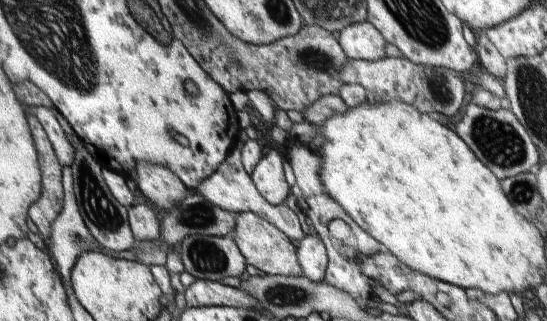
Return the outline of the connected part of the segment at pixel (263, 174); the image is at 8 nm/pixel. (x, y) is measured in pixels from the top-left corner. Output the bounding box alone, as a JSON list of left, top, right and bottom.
[251,149,291,205]

